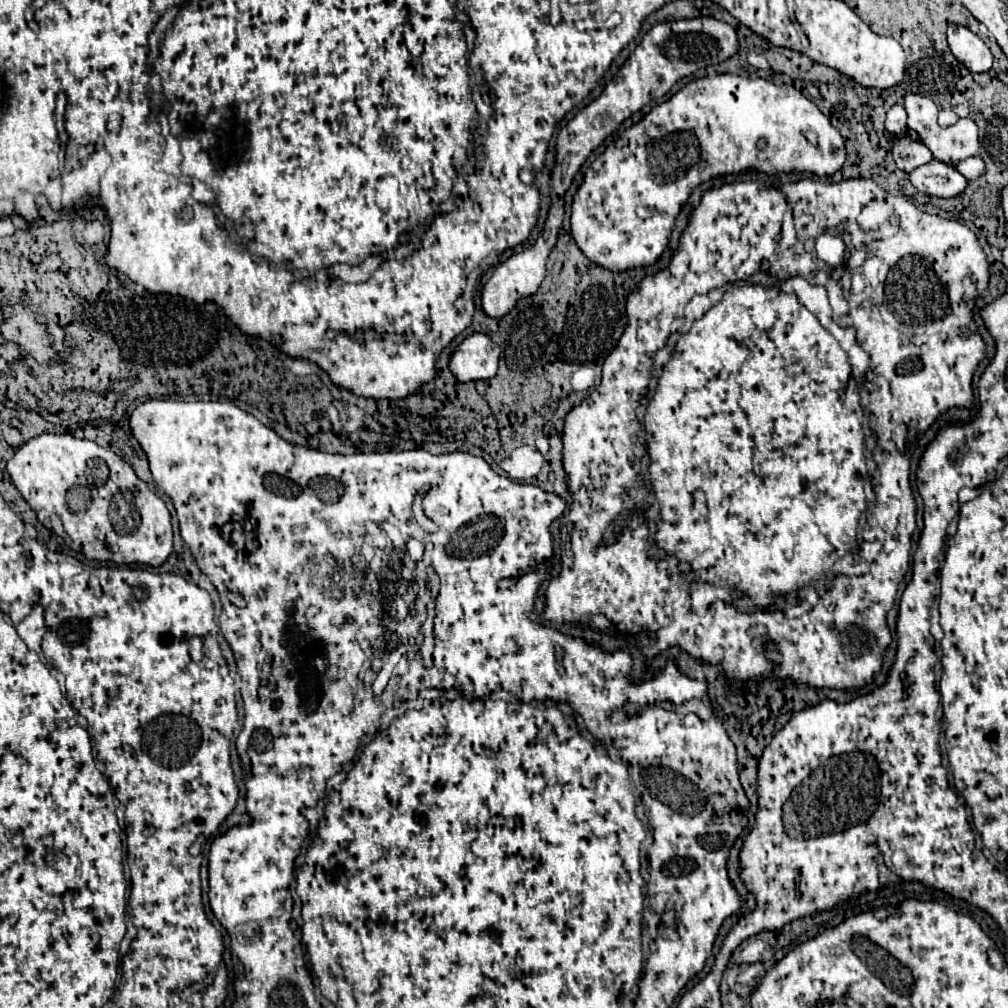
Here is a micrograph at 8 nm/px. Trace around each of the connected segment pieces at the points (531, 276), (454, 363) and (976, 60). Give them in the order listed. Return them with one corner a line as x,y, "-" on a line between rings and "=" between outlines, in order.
558,222
558,226
554,226
556,230
546,230
546,232
542,232
542,234
536,238
536,244
534,244
530,250
522,250
522,252
510,256
504,264
500,264
500,266
494,270
492,278
486,282
484,292
482,292
482,308
484,308
484,312
486,312
488,316
492,316
492,318
502,318
502,316
506,316
506,312
510,312
510,308
514,308
514,304
516,304
522,296
532,296
532,294
540,288
540,284
542,284
544,276
546,276
546,260
548,260
548,256
550,256
554,244
556,244
556,240
558,240
560,224
562,224
562,222
=
486,334
468,336
452,354
450,370
460,382
486,380
498,370
500,348
=
948,26
948,46
958,62
962,62
970,72
988,72
992,68
990,48
966,26

